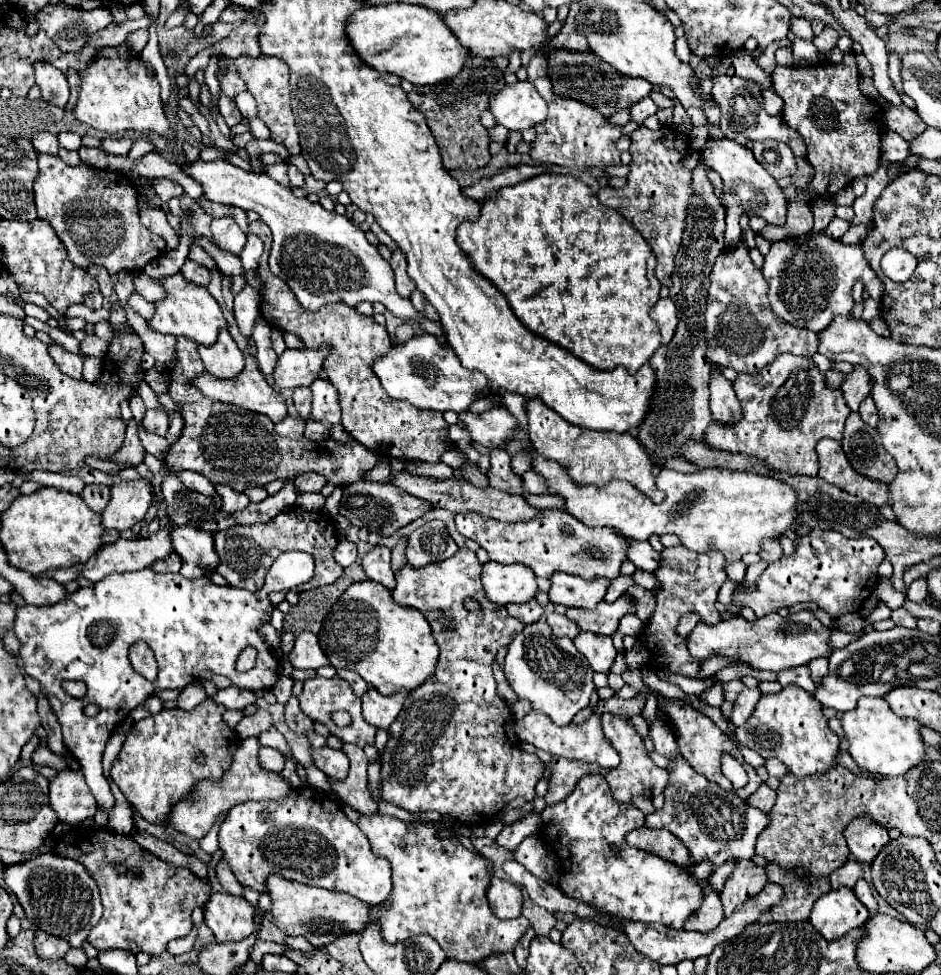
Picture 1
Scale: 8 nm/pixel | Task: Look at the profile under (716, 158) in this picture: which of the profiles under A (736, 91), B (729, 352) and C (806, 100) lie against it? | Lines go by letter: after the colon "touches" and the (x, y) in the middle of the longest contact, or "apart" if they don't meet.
A: touches (734, 140)
B: touches (732, 250)
C: touches (786, 218)

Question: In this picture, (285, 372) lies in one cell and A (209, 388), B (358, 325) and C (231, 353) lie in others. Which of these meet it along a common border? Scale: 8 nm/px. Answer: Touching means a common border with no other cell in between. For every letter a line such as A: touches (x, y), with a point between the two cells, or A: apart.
A: touches (273, 387)
B: touches (318, 350)
C: apart

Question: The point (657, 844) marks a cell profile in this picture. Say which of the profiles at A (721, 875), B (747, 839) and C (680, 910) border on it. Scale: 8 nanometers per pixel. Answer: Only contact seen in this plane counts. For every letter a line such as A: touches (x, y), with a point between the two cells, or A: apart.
A: apart
B: touches (675, 836)
C: touches (650, 852)

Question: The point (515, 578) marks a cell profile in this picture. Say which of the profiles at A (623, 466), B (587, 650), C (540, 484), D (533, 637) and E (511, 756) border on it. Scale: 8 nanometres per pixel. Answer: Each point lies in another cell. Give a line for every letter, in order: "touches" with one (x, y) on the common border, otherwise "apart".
A: apart
B: apart
C: apart
D: apart
E: touches (485, 591)

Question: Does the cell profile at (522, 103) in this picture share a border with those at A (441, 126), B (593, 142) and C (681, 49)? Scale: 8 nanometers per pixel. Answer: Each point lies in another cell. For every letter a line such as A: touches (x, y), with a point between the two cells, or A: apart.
A: touches (495, 95)
B: touches (543, 98)
C: apart

